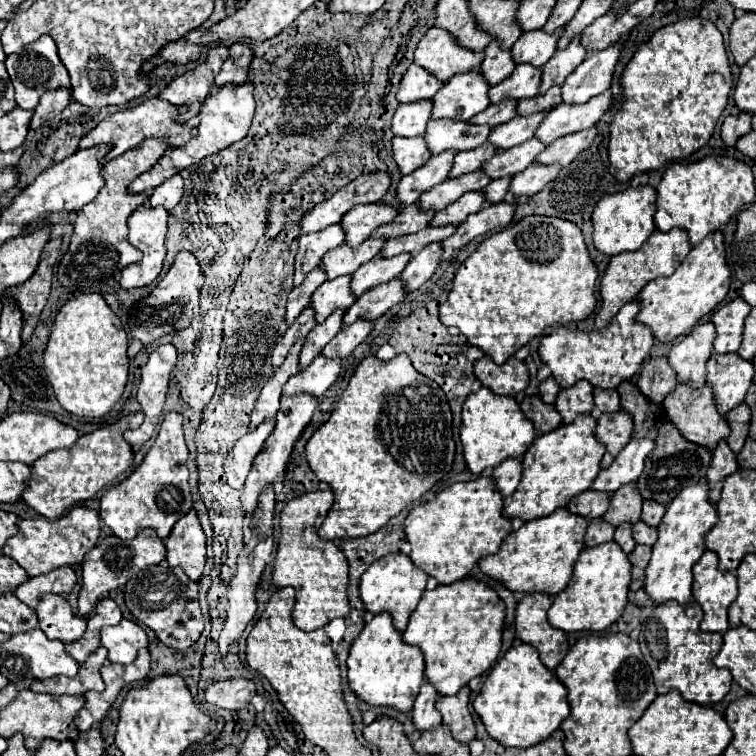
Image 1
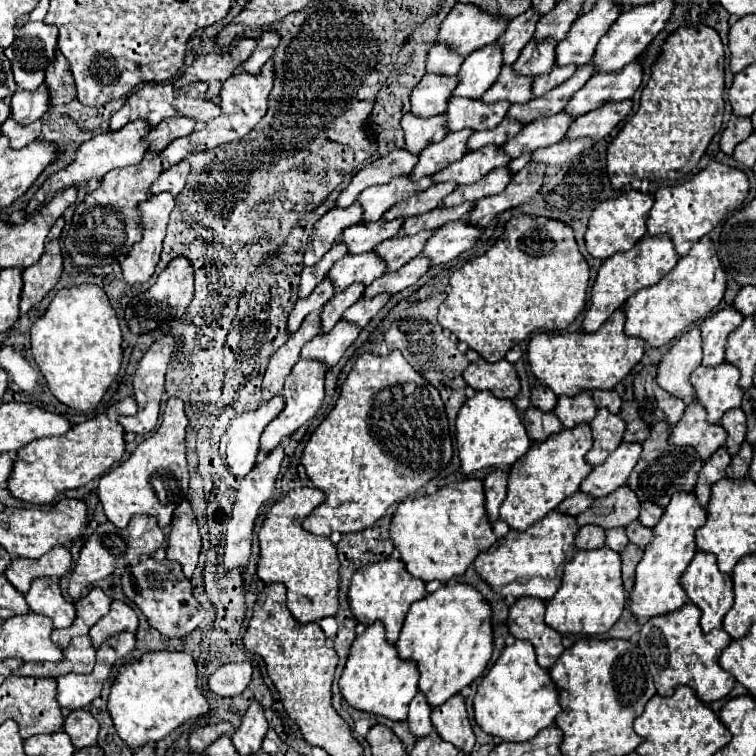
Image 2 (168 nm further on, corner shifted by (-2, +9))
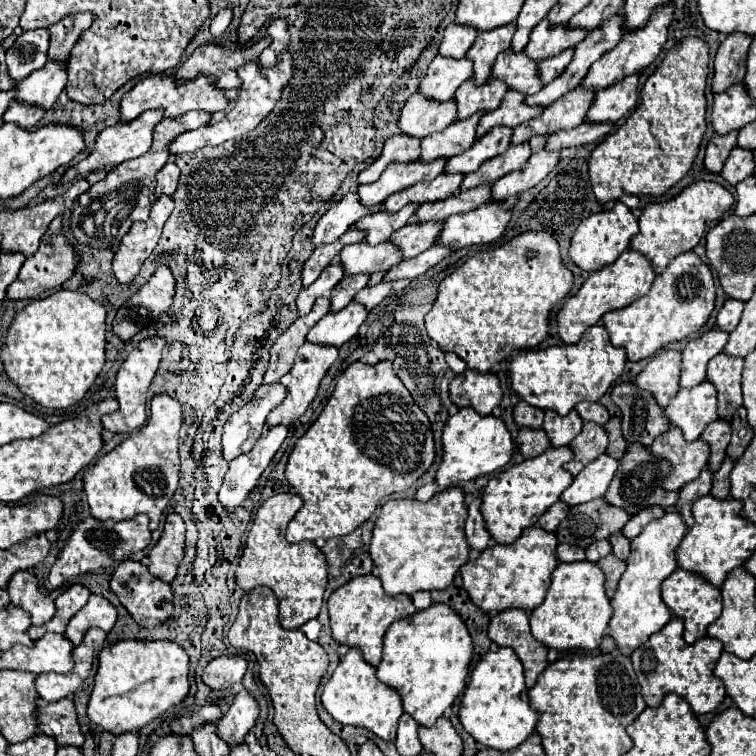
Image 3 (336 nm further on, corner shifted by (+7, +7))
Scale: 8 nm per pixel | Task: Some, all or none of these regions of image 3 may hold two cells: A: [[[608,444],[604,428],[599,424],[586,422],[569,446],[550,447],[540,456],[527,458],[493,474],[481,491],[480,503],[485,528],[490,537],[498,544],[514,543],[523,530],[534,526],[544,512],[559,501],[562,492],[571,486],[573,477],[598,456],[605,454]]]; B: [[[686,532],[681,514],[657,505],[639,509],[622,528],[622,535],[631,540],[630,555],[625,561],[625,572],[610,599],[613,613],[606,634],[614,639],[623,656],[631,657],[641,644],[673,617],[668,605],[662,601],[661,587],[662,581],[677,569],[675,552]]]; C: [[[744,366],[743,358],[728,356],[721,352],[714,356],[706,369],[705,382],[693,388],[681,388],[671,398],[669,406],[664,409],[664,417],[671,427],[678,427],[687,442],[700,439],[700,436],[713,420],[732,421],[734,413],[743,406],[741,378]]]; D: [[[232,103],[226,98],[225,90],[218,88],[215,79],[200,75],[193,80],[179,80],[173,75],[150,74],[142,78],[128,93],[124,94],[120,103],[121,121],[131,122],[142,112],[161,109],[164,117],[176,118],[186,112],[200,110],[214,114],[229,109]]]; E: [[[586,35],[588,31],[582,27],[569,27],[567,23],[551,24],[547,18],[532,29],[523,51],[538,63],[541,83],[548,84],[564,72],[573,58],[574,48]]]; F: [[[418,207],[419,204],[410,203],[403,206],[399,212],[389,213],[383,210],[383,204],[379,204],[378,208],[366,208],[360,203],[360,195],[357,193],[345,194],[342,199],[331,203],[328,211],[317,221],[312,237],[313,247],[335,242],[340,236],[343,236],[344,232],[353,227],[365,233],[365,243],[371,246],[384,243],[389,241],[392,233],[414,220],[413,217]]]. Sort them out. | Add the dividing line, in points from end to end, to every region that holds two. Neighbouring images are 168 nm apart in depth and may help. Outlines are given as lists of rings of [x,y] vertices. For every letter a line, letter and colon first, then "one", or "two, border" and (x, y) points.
A: two, border (569, 446), (568, 448), (573, 453), (573, 457), (563, 467), (573, 476)
B: two, border (667, 511), (660, 517), (650, 521), (631, 540)
C: two, border (705, 381), (709, 381), (715, 387), (716, 414), (718, 418)
D: one
E: two, border (573, 48), (568, 47), (542, 59), (538, 63)
F: two, border (382, 209), (372, 210), (358, 219), (353, 226)

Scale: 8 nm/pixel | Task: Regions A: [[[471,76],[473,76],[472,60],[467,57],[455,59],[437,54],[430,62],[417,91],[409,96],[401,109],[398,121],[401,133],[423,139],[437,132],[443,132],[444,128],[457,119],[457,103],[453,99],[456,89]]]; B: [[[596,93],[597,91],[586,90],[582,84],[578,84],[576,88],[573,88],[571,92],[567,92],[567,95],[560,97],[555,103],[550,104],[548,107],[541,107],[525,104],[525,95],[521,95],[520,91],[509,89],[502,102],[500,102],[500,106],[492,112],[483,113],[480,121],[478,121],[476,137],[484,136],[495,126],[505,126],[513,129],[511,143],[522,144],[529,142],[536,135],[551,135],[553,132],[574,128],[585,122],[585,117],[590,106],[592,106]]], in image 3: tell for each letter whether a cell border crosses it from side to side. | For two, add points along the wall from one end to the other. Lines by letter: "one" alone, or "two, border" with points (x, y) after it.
A: two, border (416, 91), (419, 91), (427, 98), (432, 98), (439, 102), (452, 99)
B: two, border (545, 107), (537, 115), (519, 123), (513, 129)

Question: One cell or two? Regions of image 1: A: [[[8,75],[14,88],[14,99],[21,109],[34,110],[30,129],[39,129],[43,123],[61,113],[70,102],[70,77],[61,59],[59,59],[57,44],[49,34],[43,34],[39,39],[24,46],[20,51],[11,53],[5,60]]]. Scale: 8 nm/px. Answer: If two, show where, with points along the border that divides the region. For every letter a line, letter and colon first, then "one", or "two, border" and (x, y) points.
A: two, border (68, 88), (63, 86), (46, 90), (38, 98), (38, 102), (33, 107), (34, 109)

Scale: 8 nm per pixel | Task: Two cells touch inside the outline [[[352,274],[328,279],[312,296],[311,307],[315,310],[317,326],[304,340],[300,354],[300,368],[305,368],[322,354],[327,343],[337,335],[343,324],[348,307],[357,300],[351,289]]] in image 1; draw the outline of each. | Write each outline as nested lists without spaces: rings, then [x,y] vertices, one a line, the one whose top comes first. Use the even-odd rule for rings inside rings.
[[[352,274],[328,279],[323,282],[312,296],[311,307],[315,310],[317,324],[323,323],[331,313],[343,308],[348,310],[357,300],[351,289]]]
[[[338,308],[327,319],[324,319],[323,323],[319,323],[311,329],[301,350],[300,368],[307,367],[317,358],[317,355],[322,354],[327,343],[337,335],[340,327],[344,325],[343,316],[345,316],[345,313],[345,309]]]

